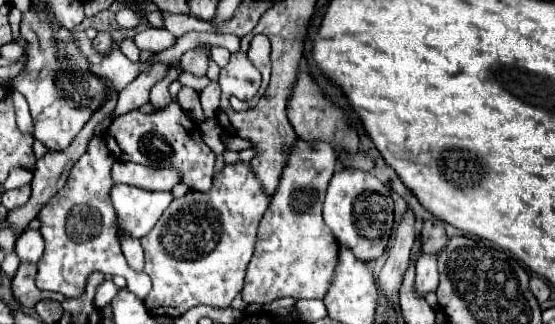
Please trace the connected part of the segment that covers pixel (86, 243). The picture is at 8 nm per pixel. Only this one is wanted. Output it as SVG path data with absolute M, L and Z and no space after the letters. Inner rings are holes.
M93 136L85 154L71 168L67 184L45 204L45 208L41 208L39 218L43 222L41 234L45 238L45 252L37 264L39 270L35 284L39 290L59 292L63 296L75 298L81 294L81 288L85 288L85 278L91 272L101 272L105 276L119 274L125 277L128 290L137 294L141 300L144 301L148 296L151 279L144 272L135 272L129 268L119 246L117 214L109 198L115 184L111 178L113 162L115 158L109 154L103 138Z

